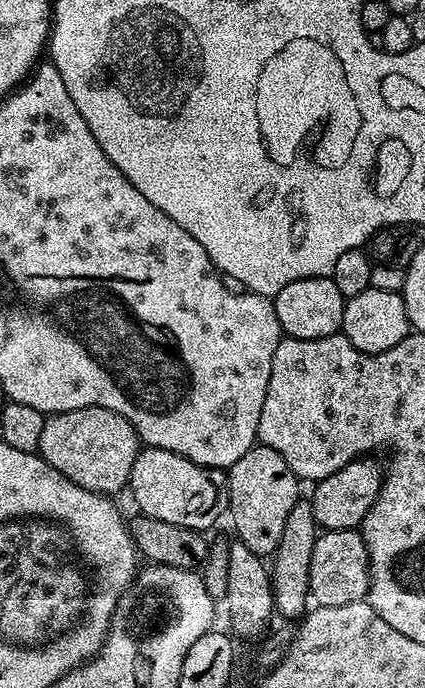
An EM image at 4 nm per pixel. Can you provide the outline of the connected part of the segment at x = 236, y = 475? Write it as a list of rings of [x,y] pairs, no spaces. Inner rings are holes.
[[[257,443],[238,462],[234,462],[226,472],[228,478],[228,512],[236,527],[235,539],[250,546],[254,554],[261,558],[273,555],[282,542],[282,530],[286,530],[286,517],[294,510],[296,501],[301,499],[301,481],[286,466],[286,458],[278,450],[270,450]]]

